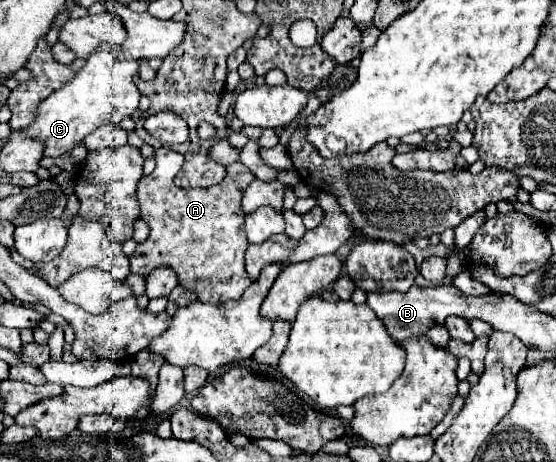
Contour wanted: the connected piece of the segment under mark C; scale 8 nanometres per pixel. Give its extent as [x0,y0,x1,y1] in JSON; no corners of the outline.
[23,49,139,157]

